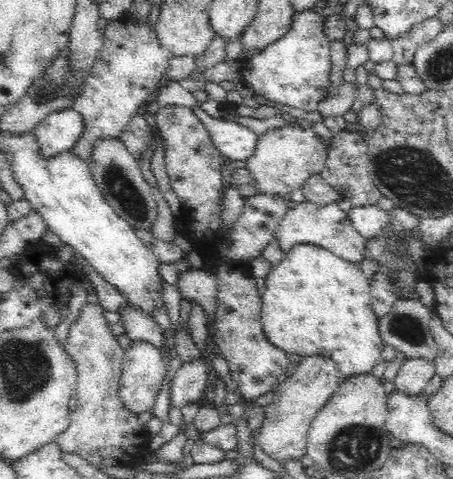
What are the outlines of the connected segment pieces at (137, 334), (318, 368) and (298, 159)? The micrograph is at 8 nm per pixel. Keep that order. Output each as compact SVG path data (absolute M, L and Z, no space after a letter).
M124 309L121 313L123 326L126 328L125 334L131 341L147 342L150 345L161 349L165 342L164 329L154 321L149 313L145 313L142 309Z
M312 354L302 357L300 362L289 370L288 378L274 389L272 402L263 407L266 422L264 422L264 426L262 426L262 430L259 432L257 438L262 451L270 458L280 462L286 459L300 461L307 454L307 433L312 423L312 418L330 400L330 397L334 394L334 390L338 388L338 384L342 381L338 363L334 362L334 359L322 354Z
M295 118L289 124L280 128L268 129L259 136L257 151L247 162L247 167L255 177L252 184L259 187L260 192L278 195L279 193L290 193L294 188L301 189L305 180L313 174L321 172L329 157L329 149L324 144L324 139L314 131L314 126L308 119Z

